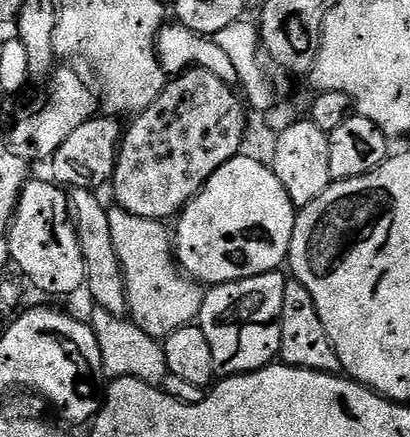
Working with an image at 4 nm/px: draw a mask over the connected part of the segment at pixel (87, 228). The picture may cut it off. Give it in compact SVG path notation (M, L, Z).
M71 189L71 217L81 243L81 255L85 255L86 292L91 292L94 304L118 317L128 312L127 284L123 278L121 259L117 259L117 247L113 247L113 231L109 227L108 206L99 202L100 194L89 189Z

